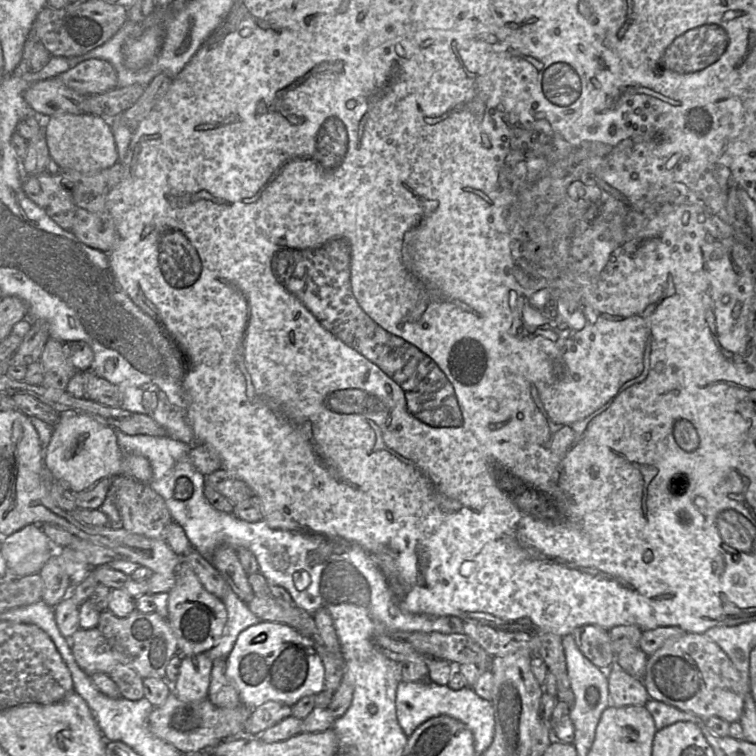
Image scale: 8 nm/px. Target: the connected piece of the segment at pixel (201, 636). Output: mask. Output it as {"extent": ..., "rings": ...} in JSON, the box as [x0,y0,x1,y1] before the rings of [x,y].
{"extent":[168,561,227,656],"rings":[[[184,561],[176,573],[176,583],[169,592],[168,621],[177,640],[181,656],[207,653],[223,635],[227,623],[227,609],[222,601],[202,585],[193,569]]]}

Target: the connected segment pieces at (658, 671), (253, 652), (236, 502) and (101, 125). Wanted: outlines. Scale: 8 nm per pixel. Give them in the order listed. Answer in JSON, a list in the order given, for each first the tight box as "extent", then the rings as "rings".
[{"extent":[643,632,750,723],"rings":[[[692,632],[665,642],[660,649],[648,657],[643,683],[650,699],[692,713],[701,720],[719,717],[729,723],[739,722],[743,712],[745,694],[750,691],[749,676],[745,683],[729,657],[714,641],[704,634]]]},{"extent":[226,621,325,709],"rings":[[[261,621],[239,634],[227,657],[226,675],[236,687],[242,704],[251,709],[268,701],[292,707],[301,698],[325,690],[325,670],[317,644],[278,622]]]},{"extent":[205,468,263,522],"rings":[[[220,468],[205,476],[205,483],[232,503],[235,517],[247,522],[263,520],[262,501],[243,480]]]},{"extent":[42,114,118,174],"rings":[[[59,114],[42,122],[50,158],[60,169],[94,174],[118,163],[118,154],[109,120],[93,114]]]}]

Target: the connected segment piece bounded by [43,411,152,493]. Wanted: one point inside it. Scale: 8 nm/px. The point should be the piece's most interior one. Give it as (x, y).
(82, 451)

